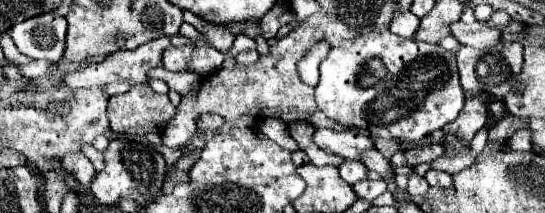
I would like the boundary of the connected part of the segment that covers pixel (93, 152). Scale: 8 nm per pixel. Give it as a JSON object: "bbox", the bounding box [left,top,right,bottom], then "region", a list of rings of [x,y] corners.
{"bbox":[82,146,104,172],"region":[[[84,146],[82,152],[84,152],[84,156],[94,164],[94,168],[96,168],[98,172],[104,170],[104,158],[102,158],[102,152],[98,152],[94,146]]]}

